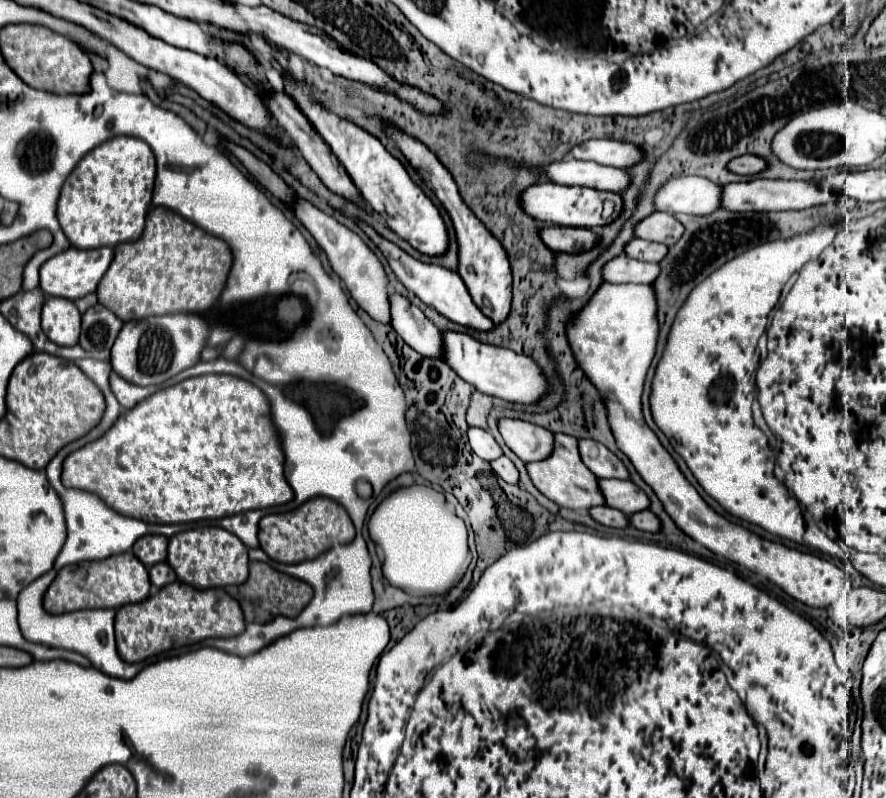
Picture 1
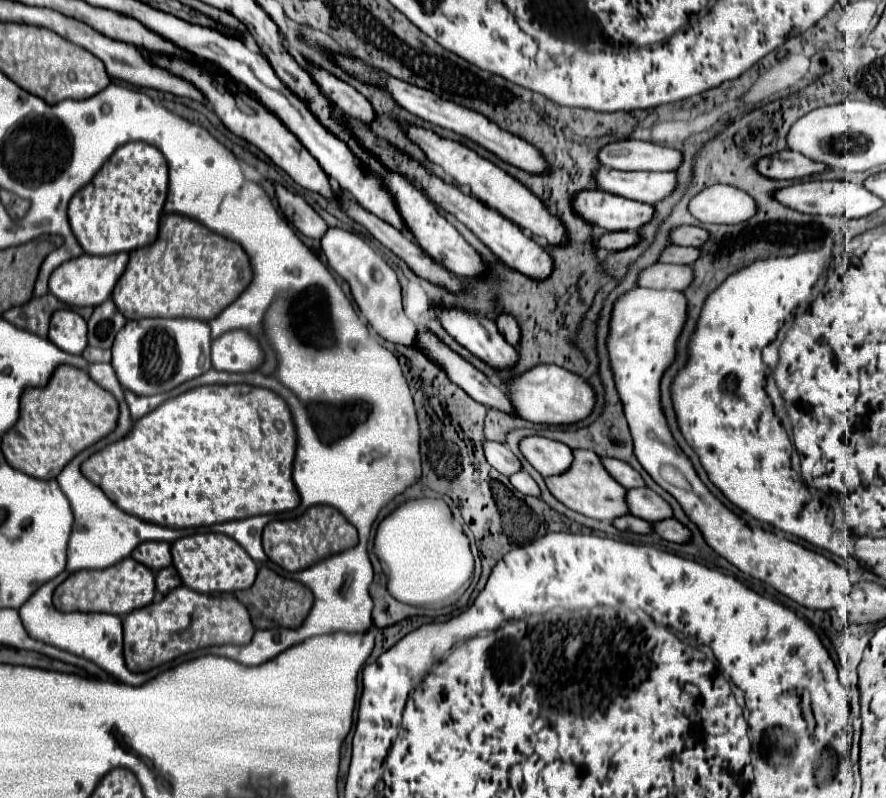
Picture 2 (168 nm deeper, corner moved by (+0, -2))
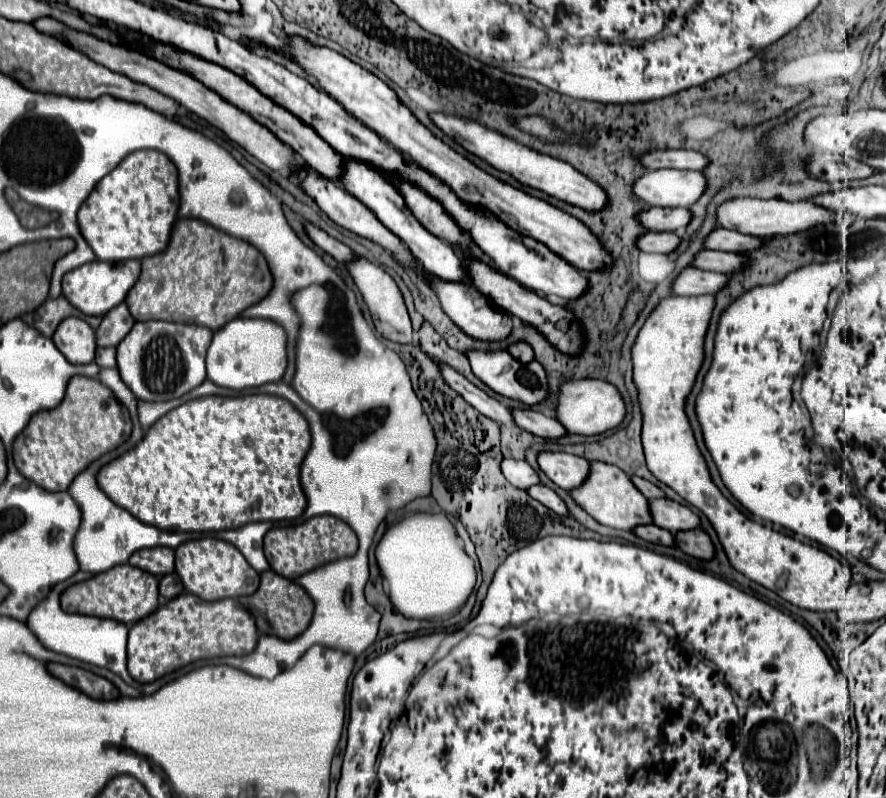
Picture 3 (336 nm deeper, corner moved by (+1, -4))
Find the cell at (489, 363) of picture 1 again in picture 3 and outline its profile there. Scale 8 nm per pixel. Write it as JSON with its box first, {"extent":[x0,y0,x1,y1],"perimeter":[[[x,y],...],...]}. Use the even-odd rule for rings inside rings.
{"extent":[554,379,626,435],"perimeter":[[[578,379],[570,383],[562,383],[554,417],[568,433],[580,433],[580,435],[596,435],[604,433],[608,429],[614,429],[624,419],[626,407],[618,393],[618,389],[606,381],[600,379]]]}

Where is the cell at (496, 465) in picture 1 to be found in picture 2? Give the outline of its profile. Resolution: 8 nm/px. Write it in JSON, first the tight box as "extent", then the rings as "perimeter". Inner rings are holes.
{"extent":[509,471,541,497],"perimeter":[[[525,471],[515,473],[515,475],[511,475],[511,477],[509,477],[509,481],[511,481],[511,483],[513,483],[513,487],[515,487],[517,491],[521,491],[523,495],[541,497],[541,489],[539,489],[539,485],[531,479],[531,475],[529,475],[529,473],[525,473]]]}

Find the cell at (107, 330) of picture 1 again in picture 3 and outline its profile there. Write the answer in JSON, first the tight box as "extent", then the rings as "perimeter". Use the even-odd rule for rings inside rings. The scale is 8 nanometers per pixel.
{"extent":[96,303,134,347],"perimeter":[[[120,303],[118,307],[114,307],[114,311],[108,311],[102,317],[100,327],[96,329],[96,345],[98,347],[118,345],[128,335],[132,325],[134,325],[134,319],[128,313],[128,307]]]}

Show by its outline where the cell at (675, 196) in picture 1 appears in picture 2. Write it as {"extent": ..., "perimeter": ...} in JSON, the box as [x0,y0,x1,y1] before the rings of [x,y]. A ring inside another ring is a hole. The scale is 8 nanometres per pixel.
{"extent":[689,185,757,225],"perimeter":[[[713,185],[691,199],[689,211],[701,223],[737,225],[757,215],[755,199],[731,185]]]}

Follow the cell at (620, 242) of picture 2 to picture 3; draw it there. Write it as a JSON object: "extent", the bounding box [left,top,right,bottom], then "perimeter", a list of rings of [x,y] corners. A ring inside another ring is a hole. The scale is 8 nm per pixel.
{"extent":[636,231,680,253],"perimeter":[[[648,231],[636,239],[636,247],[644,253],[670,253],[678,247],[680,237],[676,233],[654,233]]]}

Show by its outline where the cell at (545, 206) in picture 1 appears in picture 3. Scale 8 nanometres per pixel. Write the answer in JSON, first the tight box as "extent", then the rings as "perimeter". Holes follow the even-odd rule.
{"extent":[638,207,690,231],"perimeter":[[[648,207],[638,213],[638,221],[646,231],[676,231],[684,229],[690,221],[688,209],[664,209],[664,207]]]}

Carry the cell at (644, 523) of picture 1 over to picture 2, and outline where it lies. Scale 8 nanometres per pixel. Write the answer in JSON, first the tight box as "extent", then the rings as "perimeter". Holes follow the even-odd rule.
{"extent":[655,519,691,543],"perimeter":[[[667,519],[667,521],[655,523],[655,533],[671,543],[689,543],[691,541],[691,531],[677,519]]]}

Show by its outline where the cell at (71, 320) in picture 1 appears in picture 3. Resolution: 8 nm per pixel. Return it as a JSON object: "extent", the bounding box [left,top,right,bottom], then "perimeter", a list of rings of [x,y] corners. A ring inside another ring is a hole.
{"extent":[52,317,94,363],"perimeter":[[[66,317],[52,335],[54,345],[70,363],[90,363],[94,359],[94,329],[78,317]]]}

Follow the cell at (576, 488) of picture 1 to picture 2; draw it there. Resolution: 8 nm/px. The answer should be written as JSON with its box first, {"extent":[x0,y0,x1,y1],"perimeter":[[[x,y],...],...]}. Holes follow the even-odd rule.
{"extent":[545,451,629,521],"perimeter":[[[573,451],[573,465],[567,473],[559,475],[559,477],[547,477],[545,483],[549,487],[549,491],[569,509],[581,513],[581,515],[587,515],[591,519],[599,519],[599,521],[613,521],[617,517],[623,517],[629,513],[627,509],[627,501],[625,501],[625,495],[627,495],[627,489],[623,485],[619,485],[611,475],[609,471],[605,469],[603,465],[603,459],[593,453],[593,451]]]}

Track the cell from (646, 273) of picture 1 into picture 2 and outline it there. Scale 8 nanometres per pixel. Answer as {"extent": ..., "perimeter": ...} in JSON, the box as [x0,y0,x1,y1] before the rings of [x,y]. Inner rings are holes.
{"extent":[639,263,691,291],"perimeter":[[[657,263],[649,269],[645,269],[639,275],[639,285],[641,287],[651,287],[651,289],[671,289],[671,291],[685,291],[691,281],[691,265],[665,265]]]}

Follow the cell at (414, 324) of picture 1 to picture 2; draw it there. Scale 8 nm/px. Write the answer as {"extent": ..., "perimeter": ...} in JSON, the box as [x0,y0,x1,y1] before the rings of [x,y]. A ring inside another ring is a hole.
{"extent":[423,333,517,417],"perimeter":[[[423,333],[423,341],[427,341],[427,345],[431,345],[431,351],[435,353],[435,357],[439,357],[439,361],[443,361],[443,365],[447,365],[447,377],[453,383],[457,383],[467,395],[471,395],[475,401],[479,401],[491,409],[517,417],[515,407],[513,407],[511,399],[507,397],[507,393],[503,393],[499,387],[495,387],[481,371],[477,371],[471,363],[465,363],[461,357],[455,357],[455,353],[451,353],[451,349],[447,349],[445,345],[439,345],[439,341],[435,341],[435,337],[431,337],[431,333]]]}

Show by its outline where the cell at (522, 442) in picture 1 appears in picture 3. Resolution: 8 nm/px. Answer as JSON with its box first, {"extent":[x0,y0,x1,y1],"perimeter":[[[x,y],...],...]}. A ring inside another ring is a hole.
{"extent":[538,451,588,491],"perimeter":[[[540,451],[538,465],[546,473],[550,481],[554,481],[558,487],[570,491],[578,487],[586,475],[588,475],[588,461],[570,453],[562,451]]]}

